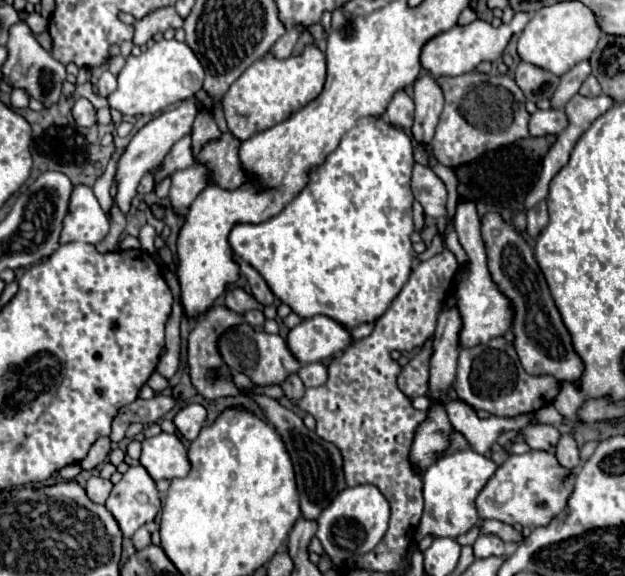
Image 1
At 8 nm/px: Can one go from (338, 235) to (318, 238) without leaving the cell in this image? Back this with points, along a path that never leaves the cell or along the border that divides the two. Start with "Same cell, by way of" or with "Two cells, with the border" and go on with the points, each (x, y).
Same cell, by way of (321, 240)

